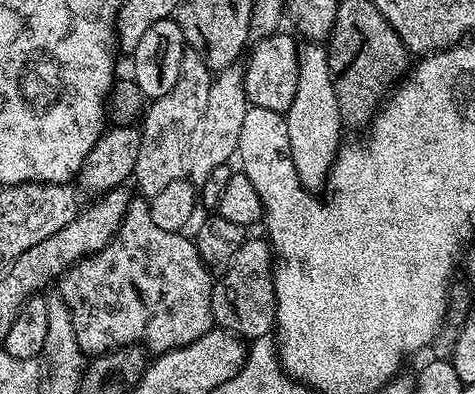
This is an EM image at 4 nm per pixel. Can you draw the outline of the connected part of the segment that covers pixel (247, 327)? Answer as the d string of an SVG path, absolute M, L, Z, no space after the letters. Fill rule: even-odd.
M245 238L242 249L212 289L212 317L221 328L245 341L272 335L276 326L276 290L272 280L274 256L267 238Z

